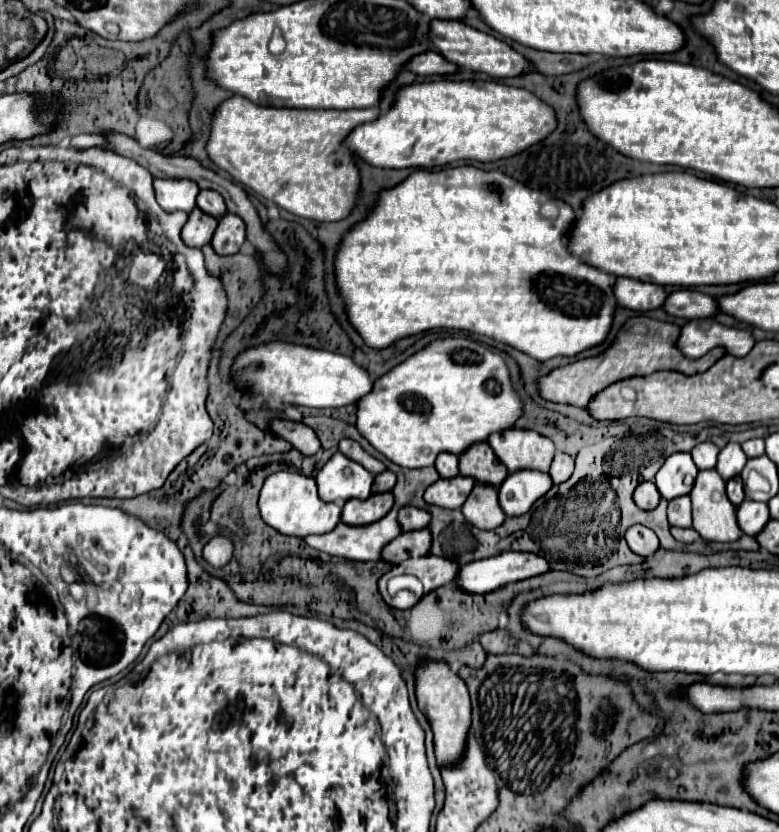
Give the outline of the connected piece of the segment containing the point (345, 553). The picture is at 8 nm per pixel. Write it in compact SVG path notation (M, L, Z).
M391 508L391 512L387 516L383 516L381 520L367 524L367 526L349 526L339 522L335 530L327 532L327 534L315 534L315 536L305 536L305 542L319 550L325 552L329 556L341 556L341 558L349 558L349 560L381 560L381 550L385 548L385 544L389 544L391 540L395 540L401 534L401 524L397 520L399 508Z

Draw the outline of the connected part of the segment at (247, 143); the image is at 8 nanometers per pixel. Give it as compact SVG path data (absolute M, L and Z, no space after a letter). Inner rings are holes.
M241 96L223 100L211 114L209 140L205 152L209 160L231 174L239 184L255 190L263 198L275 202L279 208L317 222L343 220L353 204L359 188L359 170L351 158L351 152L341 144L347 132L357 124L373 120L379 114L377 108L351 108L351 110L297 110L297 108L271 108L257 106Z

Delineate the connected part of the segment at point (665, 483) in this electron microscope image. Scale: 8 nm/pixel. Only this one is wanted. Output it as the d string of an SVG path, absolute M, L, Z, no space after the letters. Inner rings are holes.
M675 452L659 468L655 476L655 484L665 500L673 500L677 496L685 496L691 492L695 476L697 476L697 466L691 454Z

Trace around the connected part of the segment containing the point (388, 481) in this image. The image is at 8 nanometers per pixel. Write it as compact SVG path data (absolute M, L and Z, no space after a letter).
M385 470L381 474L375 476L373 482L373 494L381 494L381 492L389 492L395 486L395 474L391 470Z

